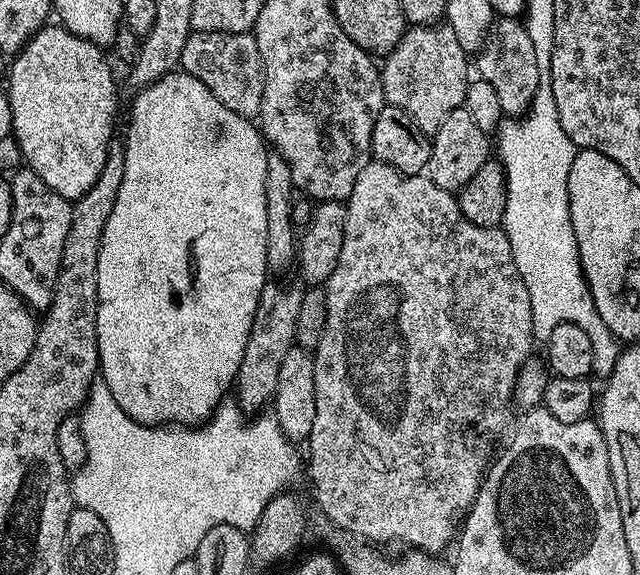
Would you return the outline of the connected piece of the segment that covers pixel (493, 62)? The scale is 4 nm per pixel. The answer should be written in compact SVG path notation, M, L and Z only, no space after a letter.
M501 17L494 24L489 36L485 38L485 44L476 54L475 69L481 72L478 73L480 80L495 87L502 114L521 115L532 106L539 87L539 67L535 63L535 47L531 43L531 35L527 35L524 24L518 18Z

